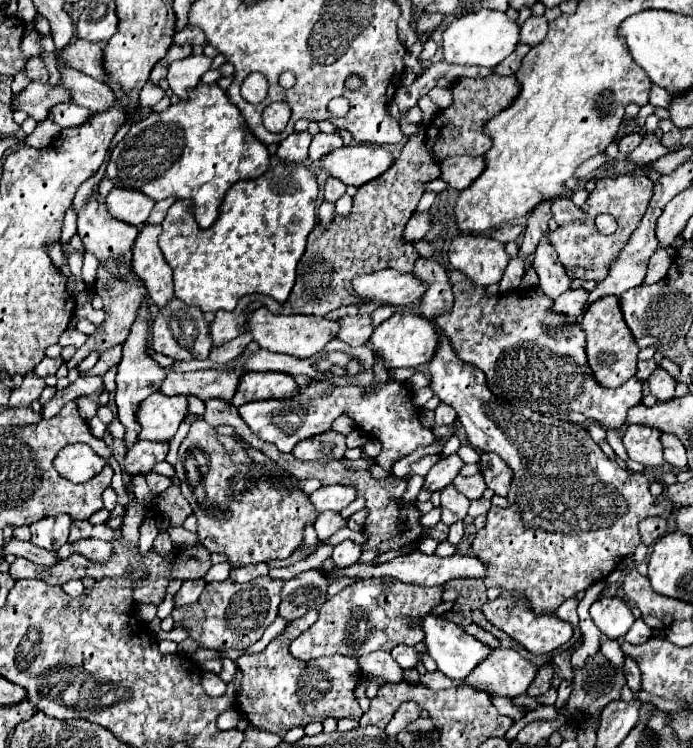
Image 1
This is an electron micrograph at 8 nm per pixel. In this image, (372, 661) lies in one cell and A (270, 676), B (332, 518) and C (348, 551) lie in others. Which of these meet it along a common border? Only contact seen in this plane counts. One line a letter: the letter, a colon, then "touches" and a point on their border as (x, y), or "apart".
A: touches (359, 667)
B: apart
C: apart

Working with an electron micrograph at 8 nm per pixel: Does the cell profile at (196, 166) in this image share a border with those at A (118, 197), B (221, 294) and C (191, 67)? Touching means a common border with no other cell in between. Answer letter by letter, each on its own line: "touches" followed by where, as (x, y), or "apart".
A: touches (136, 189)
B: touches (220, 203)
C: touches (188, 92)

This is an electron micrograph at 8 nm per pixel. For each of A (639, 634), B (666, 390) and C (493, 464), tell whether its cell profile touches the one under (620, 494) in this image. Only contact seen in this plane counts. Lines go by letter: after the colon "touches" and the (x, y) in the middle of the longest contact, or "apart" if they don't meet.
A: apart
B: apart
C: touches (505, 463)

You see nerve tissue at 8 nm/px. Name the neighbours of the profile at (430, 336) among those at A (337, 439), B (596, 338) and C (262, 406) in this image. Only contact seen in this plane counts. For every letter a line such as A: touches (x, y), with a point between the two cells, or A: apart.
A: apart
B: apart
C: touches (383, 359)

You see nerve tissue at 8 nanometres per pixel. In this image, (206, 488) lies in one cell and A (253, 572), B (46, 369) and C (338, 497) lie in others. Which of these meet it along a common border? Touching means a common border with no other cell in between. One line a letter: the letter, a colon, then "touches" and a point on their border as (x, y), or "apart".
A: touches (254, 563)
B: apart
C: touches (313, 504)

